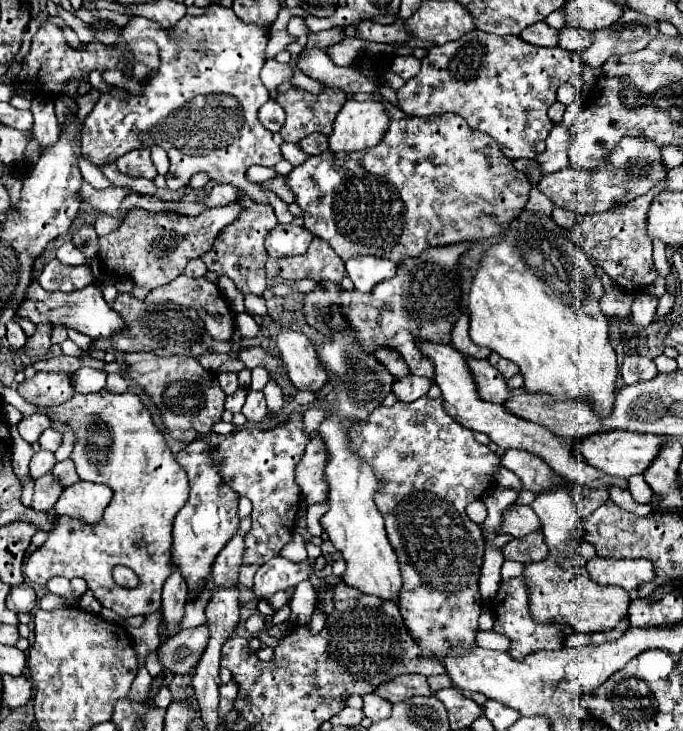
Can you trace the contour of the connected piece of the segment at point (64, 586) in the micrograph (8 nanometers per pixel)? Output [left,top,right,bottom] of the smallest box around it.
[47,577,75,601]

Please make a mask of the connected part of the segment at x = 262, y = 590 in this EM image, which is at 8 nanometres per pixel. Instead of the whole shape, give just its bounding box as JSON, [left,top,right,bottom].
[253,557,313,599]

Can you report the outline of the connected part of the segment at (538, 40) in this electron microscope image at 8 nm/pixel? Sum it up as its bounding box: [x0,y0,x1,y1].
[521,21,559,47]

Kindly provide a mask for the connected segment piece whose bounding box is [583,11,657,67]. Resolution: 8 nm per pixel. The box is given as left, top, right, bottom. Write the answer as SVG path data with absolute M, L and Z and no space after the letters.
M625 11L623 17L611 25L611 29L599 29L599 33L595 33L595 45L583 53L583 65L601 67L611 55L625 55L645 49L657 33L641 33L641 29L633 29L637 23L641 23L637 21L637 13Z

